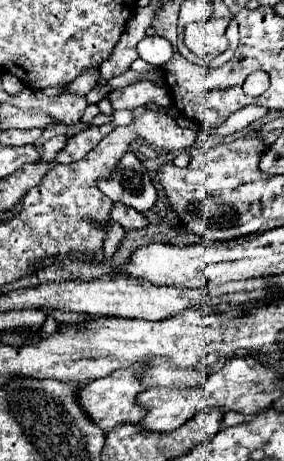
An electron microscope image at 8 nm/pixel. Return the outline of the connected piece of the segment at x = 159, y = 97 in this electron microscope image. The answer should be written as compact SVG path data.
M148 80L136 82L132 86L126 86L122 90L114 90L110 94L110 104L114 110L124 108L124 110L134 110L138 106L144 106L146 102L156 102L160 106L172 106L170 94L166 88L158 88Z

